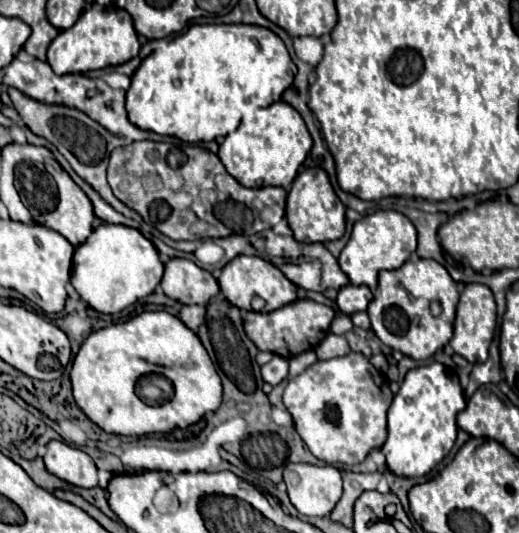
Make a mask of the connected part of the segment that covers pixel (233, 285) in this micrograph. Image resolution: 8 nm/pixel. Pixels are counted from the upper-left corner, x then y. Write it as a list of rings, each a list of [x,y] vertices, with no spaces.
[[[248,255],[234,257],[222,269],[222,275],[218,277],[218,285],[220,285],[222,293],[226,295],[226,299],[232,305],[240,307],[240,309],[250,309],[250,301],[252,301],[254,295],[260,295],[266,301],[266,305],[264,305],[266,313],[274,311],[274,309],[280,309],[280,307],[284,307],[284,305],[288,305],[296,299],[296,285],[292,281],[288,281],[280,273],[280,269],[276,269],[272,263],[268,263],[268,261],[264,261],[256,255],[252,255],[252,257],[248,257]]]

